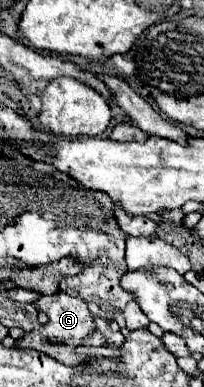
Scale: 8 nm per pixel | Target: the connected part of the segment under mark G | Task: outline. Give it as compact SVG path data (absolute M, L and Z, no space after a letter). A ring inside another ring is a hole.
M56 292L52 296L40 296L32 304L48 316L48 322L42 328L38 328L34 332L26 332L22 338L18 338L16 348L32 348L32 350L44 352L50 358L54 358L62 364L68 364L68 366L78 366L78 364L84 364L84 362L92 360L92 356L84 356L84 354L76 352L76 348L82 346L82 340L86 336L90 336L90 332L96 330L94 314L88 310L88 304L84 304L78 298L68 296L64 292Z

